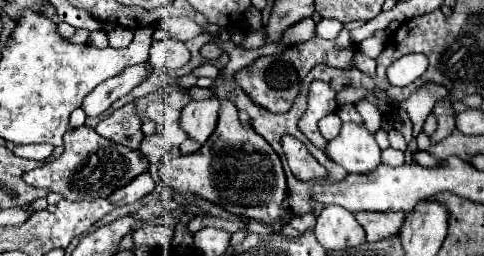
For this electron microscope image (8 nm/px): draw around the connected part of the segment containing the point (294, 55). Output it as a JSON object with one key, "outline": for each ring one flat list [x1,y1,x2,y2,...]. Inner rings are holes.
{"outline":[[343,28,335,40,313,38,309,42,289,46,281,56,261,56,249,68,239,70,235,80,241,86,241,90,247,92,247,96,251,96,253,104,275,114,285,114,291,108,305,76,311,72,313,66,325,64,331,68,351,68,353,56,355,56,355,44,351,42,349,30]]}

